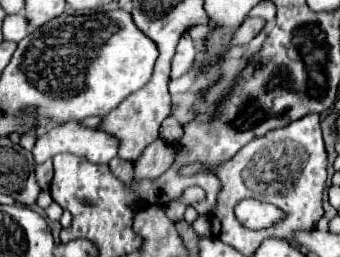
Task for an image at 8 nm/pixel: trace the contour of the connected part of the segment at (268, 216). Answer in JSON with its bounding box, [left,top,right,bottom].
[236,199,286,227]

